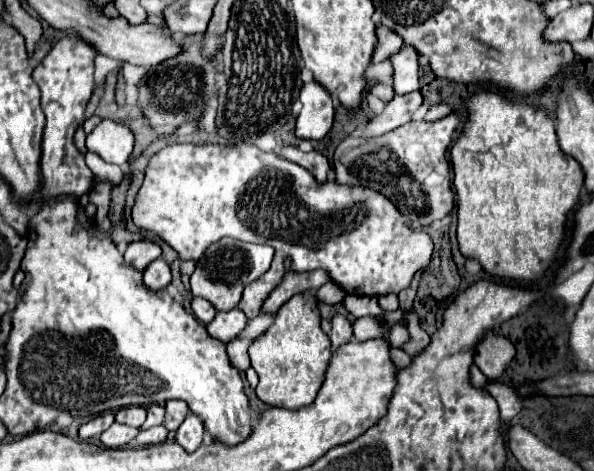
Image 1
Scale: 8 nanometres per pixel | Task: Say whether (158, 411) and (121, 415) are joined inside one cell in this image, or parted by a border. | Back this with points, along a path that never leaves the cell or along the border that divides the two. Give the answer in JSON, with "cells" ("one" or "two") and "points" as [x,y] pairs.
{"cells":"two","points":[[141,429],[142,424],[145,424],[147,418],[147,407]]}

